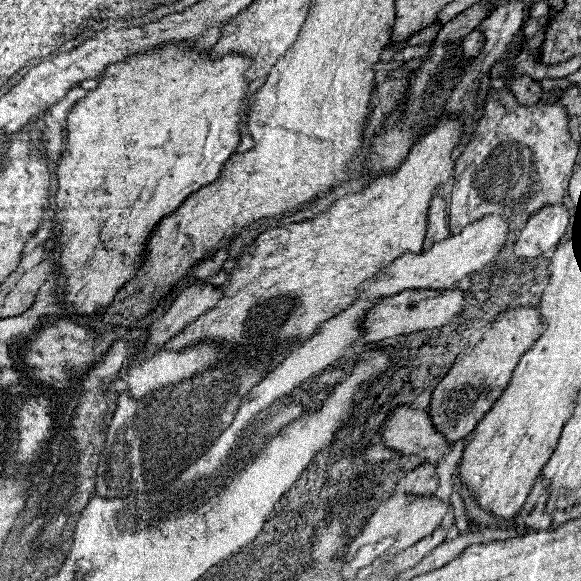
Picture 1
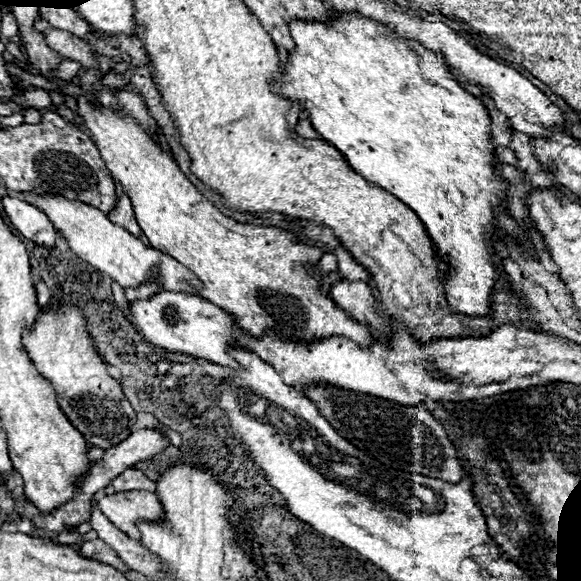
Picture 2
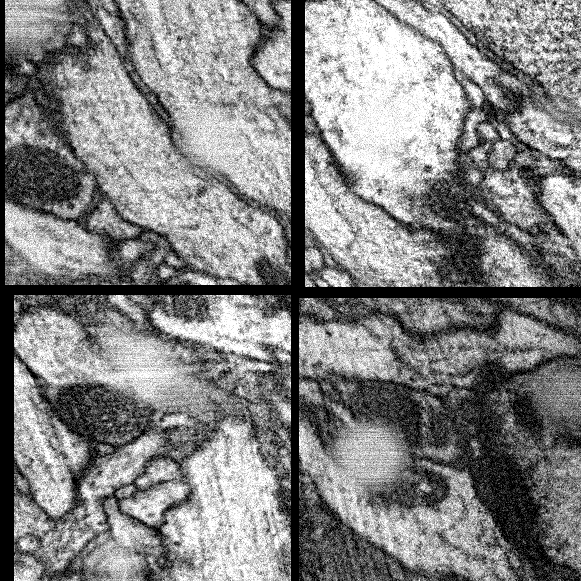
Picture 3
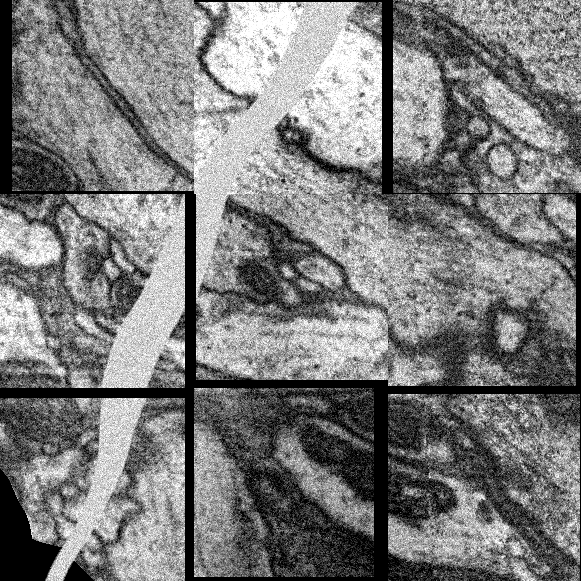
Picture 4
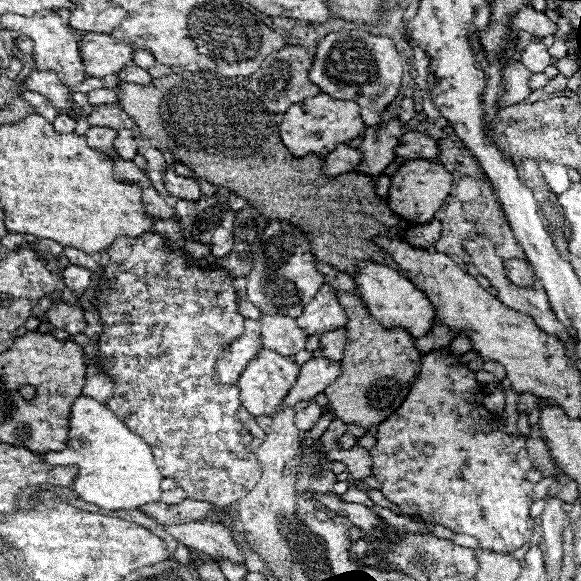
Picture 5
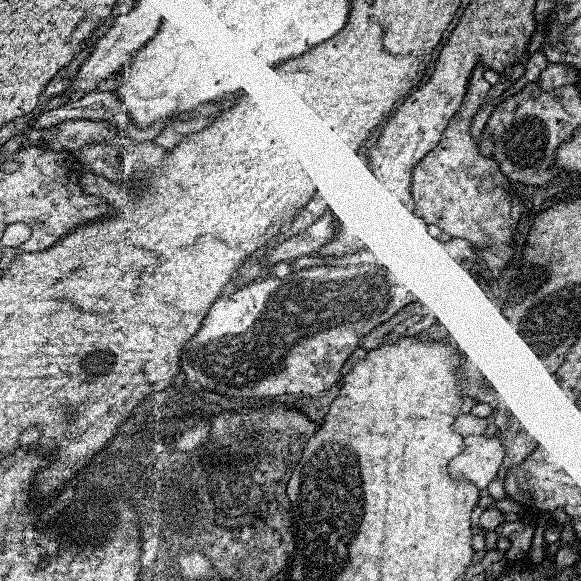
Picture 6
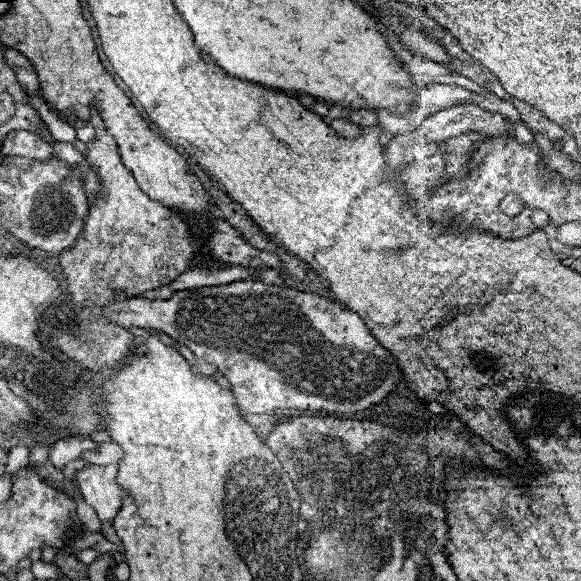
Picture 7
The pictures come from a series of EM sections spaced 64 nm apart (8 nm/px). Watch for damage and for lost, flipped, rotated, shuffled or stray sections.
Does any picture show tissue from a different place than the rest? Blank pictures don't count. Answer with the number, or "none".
5

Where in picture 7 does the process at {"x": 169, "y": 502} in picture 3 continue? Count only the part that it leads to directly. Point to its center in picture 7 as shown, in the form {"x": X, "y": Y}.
{"x": 96, "y": 484}

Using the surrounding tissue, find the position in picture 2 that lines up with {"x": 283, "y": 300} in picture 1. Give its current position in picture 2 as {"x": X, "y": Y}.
{"x": 277, "y": 305}

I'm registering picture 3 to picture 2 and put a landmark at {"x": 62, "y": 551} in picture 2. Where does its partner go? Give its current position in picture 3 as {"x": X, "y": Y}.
{"x": 81, "y": 564}

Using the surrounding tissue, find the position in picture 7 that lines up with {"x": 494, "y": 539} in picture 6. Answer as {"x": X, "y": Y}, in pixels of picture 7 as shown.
{"x": 104, "y": 576}

